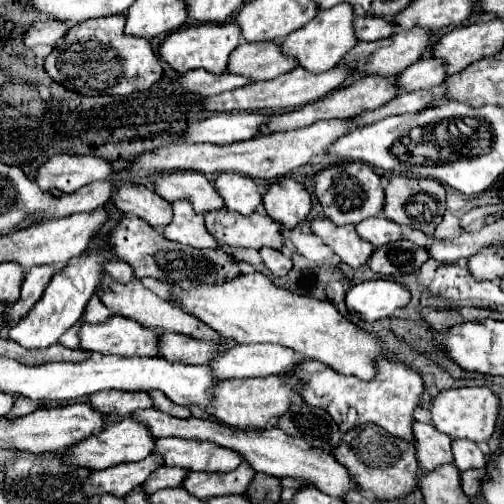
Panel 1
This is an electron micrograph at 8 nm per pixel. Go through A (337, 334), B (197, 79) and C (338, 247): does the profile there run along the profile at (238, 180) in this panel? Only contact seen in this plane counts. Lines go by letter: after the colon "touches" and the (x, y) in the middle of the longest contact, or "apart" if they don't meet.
A: apart
B: apart
C: apart

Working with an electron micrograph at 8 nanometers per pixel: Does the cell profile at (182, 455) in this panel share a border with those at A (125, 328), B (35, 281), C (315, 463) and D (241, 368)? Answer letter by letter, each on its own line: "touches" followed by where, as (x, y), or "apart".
A: apart
B: apart
C: touches (203, 441)
D: apart

